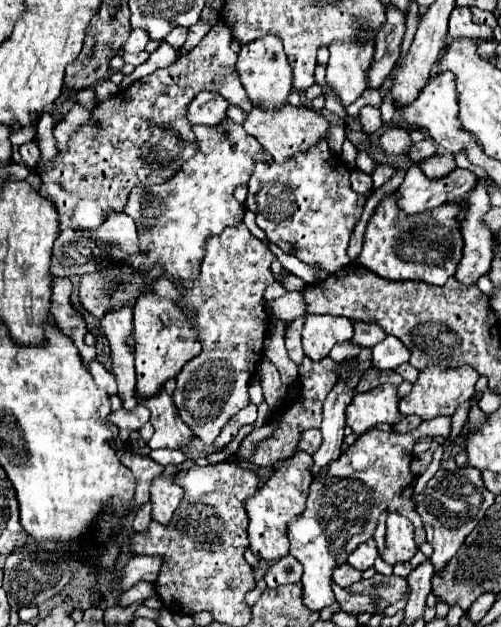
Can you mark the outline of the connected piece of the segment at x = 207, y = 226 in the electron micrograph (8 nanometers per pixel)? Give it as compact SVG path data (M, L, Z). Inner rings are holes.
M227 119L217 127L201 127L201 125L193 125L193 133L197 137L199 143L199 151L195 153L195 157L191 157L189 161L183 163L183 167L177 171L177 175L173 175L169 181L161 183L161 185L151 185L147 189L139 189L135 187L129 195L125 213L129 217L135 219L135 223L139 225L139 231L143 231L141 235L141 249L149 255L147 257L147 265L143 265L143 269L147 271L149 267L161 263L165 273L163 277L175 281L181 279L185 281L185 287L191 287L191 283L195 281L195 277L199 275L199 265L201 265L201 249L207 243L207 237L211 235L219 235L225 227L237 225L243 217L241 209L235 209L235 197L233 191L239 185L247 185L255 163L259 161L271 161L273 157L263 151L263 147L259 145L259 141L255 137L251 137L249 133L245 133L243 125L237 125L235 121Z

